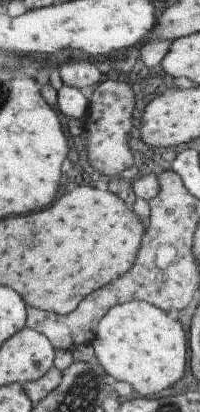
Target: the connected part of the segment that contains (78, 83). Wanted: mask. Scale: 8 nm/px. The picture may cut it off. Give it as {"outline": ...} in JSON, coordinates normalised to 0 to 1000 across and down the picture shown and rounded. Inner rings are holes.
{"outline":[[[340,138],[315,150],[290,153],[280,170],[315,206],[380,211],[435,226],[515,194],[515,182],[490,177],[485,158],[470,150],[450,153],[450,148],[410,143],[380,146]]]}

